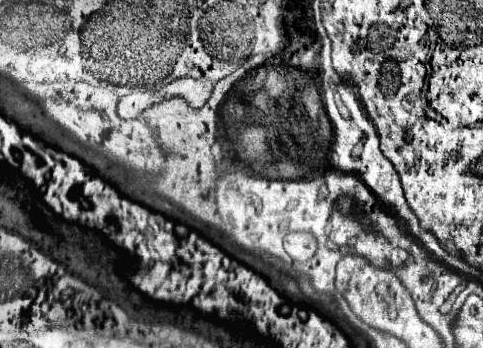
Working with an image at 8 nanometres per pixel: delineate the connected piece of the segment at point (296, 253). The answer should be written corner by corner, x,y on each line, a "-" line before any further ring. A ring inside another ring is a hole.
289,233
285,237
285,251
293,261
307,261
307,255
315,253
315,239
311,233

